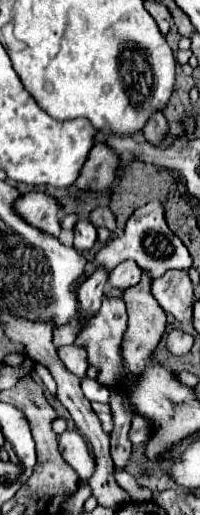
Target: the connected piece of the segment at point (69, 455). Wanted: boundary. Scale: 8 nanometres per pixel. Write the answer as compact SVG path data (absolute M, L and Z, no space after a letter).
M68 430L60 436L60 452L64 460L76 470L80 480L88 480L96 470L96 458L88 442L78 434L78 430Z

